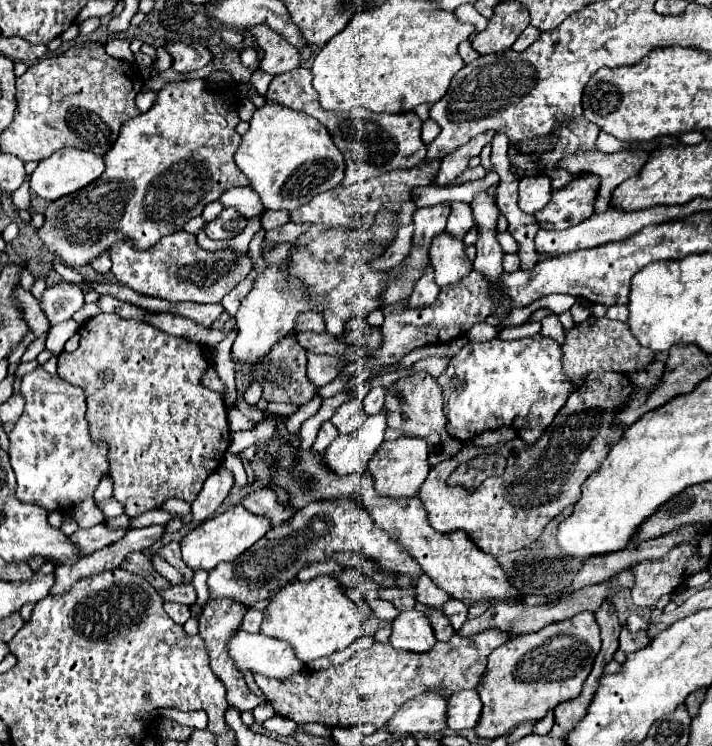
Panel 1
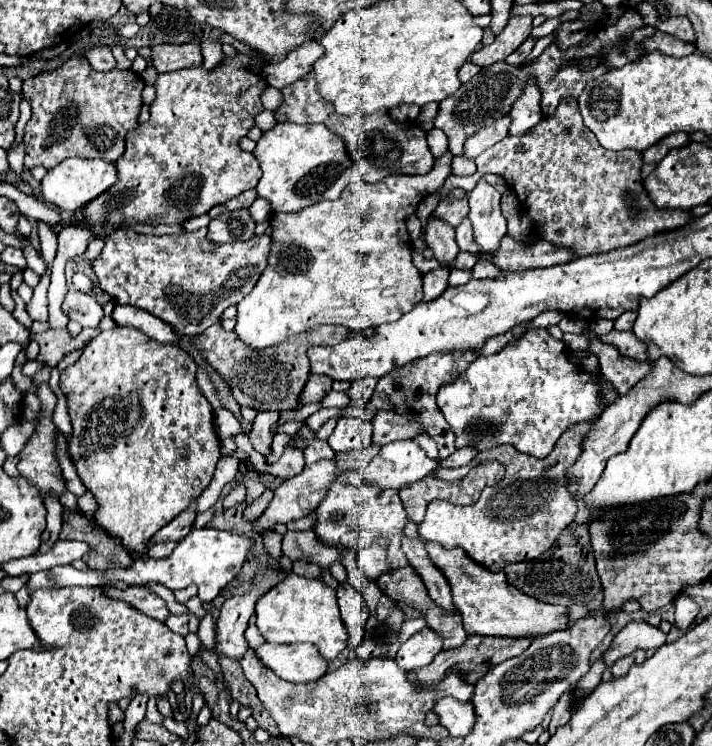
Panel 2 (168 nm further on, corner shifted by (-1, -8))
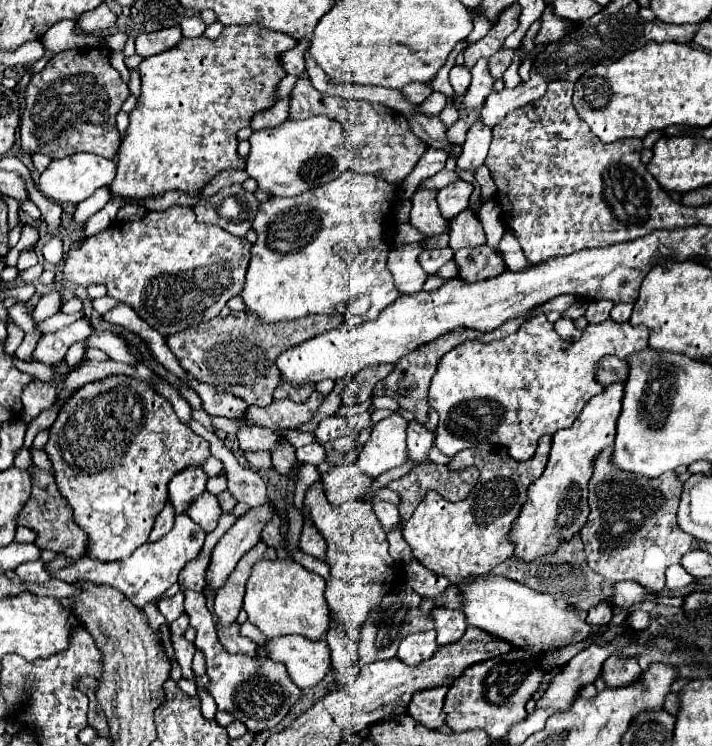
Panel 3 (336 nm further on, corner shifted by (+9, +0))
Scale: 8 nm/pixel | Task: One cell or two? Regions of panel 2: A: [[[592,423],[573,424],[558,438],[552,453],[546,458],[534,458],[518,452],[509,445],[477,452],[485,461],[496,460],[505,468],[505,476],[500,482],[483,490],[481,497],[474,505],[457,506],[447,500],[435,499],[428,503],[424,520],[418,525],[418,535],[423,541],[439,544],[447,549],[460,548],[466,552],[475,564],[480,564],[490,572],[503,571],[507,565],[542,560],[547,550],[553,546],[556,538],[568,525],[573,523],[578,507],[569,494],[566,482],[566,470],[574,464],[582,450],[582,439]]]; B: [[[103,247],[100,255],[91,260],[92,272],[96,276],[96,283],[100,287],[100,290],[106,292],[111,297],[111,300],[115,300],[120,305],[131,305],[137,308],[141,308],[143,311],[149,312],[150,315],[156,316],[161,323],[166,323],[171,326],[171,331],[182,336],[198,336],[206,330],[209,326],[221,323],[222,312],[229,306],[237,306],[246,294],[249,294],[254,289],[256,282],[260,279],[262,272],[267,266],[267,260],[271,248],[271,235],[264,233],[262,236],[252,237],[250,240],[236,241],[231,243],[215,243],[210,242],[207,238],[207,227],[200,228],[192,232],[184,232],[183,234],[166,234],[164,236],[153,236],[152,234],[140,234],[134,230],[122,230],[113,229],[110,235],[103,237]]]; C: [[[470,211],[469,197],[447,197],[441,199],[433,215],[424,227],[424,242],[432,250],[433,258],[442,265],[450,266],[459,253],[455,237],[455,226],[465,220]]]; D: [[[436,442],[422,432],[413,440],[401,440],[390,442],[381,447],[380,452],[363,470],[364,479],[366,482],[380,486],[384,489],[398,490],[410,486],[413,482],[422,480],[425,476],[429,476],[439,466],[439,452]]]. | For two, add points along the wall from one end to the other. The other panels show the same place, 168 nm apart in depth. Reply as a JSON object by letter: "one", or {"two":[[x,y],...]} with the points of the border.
{"A":"one","B":"one","C":{"two":[[432,215],[443,220],[454,227]]},"D":{"two":[[413,441],[429,457],[438,460]]}}

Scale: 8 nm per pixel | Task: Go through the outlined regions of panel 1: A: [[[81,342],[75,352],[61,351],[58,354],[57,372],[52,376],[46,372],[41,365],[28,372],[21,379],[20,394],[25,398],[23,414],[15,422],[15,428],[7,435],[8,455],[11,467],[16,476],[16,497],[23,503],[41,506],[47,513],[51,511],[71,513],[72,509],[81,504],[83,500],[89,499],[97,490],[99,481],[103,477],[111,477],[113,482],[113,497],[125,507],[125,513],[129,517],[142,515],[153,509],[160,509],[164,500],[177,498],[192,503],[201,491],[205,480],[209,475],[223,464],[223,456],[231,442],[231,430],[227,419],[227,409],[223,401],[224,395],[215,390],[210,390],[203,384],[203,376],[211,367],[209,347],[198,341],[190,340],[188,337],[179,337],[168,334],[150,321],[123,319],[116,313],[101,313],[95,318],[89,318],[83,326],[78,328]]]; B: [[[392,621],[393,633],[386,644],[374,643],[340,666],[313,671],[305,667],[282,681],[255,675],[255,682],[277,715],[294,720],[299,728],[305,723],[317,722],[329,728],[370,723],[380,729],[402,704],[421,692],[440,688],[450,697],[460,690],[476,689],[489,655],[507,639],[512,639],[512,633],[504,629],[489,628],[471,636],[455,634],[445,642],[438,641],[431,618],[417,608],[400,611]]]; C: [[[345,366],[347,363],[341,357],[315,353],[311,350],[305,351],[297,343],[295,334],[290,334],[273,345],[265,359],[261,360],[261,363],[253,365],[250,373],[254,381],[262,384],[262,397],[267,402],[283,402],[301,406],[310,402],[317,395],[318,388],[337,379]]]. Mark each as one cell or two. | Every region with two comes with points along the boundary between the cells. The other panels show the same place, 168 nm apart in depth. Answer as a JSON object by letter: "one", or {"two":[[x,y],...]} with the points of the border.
{"A":{"two":[[58,375],[84,389],[88,428],[94,437],[102,437],[109,446],[109,476]]},"B":{"two":[[437,640],[427,651],[399,650],[388,642]]},"C":{"two":[[306,351],[306,375],[318,387]]}}

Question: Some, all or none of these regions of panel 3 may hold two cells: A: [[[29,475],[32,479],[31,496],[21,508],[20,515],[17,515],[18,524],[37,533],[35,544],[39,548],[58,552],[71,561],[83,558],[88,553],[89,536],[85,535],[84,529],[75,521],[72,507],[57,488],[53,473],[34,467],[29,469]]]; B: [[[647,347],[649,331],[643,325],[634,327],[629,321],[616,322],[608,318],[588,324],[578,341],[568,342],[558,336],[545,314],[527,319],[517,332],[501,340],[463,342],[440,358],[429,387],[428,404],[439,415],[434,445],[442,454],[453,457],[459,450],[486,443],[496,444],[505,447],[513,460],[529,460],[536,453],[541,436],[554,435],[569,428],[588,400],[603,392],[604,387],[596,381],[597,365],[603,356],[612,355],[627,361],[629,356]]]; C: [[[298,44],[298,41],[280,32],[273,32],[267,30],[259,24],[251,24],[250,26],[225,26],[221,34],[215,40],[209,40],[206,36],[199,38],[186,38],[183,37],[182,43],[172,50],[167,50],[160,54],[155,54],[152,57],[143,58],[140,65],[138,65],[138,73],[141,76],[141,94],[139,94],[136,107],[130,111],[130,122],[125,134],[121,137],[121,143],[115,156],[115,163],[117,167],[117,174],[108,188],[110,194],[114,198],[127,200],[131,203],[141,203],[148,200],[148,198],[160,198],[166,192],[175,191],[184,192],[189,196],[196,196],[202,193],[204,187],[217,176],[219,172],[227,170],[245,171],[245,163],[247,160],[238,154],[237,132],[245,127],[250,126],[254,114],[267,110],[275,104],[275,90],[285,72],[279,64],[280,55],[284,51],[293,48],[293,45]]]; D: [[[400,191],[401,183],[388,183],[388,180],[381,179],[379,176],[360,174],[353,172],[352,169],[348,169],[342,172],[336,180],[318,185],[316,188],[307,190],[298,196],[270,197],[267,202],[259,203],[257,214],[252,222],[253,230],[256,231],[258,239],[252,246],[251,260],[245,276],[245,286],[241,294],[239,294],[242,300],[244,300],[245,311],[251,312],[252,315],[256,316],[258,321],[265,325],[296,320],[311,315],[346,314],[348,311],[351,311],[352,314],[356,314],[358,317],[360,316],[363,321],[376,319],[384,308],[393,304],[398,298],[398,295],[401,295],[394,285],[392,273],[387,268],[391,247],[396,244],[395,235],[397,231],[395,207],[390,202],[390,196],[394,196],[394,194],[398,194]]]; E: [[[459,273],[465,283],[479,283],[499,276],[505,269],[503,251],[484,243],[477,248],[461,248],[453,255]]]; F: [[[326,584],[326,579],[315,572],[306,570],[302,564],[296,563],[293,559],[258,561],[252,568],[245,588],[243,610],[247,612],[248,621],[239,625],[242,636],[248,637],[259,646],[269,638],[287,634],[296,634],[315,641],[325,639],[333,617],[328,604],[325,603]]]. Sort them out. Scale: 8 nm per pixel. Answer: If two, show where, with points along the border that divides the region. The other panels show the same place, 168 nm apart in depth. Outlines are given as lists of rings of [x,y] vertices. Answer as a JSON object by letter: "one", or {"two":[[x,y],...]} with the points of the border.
{"A":"one","B":"one","C":"one","D":"one","E":"one","F":{"two":[[248,621],[258,629],[268,638]]}}

